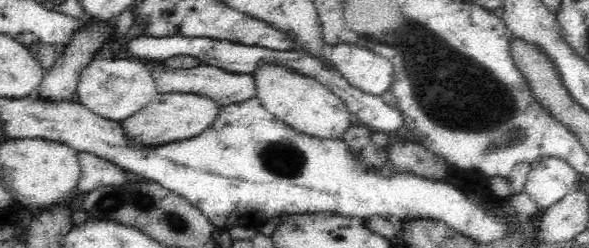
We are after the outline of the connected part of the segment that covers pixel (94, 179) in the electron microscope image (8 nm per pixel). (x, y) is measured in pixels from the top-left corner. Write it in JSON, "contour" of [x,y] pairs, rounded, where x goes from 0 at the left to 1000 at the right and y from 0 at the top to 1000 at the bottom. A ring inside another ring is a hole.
{"contour":[[[129,609],[136,653],[138,714],[131,750],[131,778],[141,786],[173,750],[205,754],[214,742],[216,698],[165,625],[148,609]]]}

